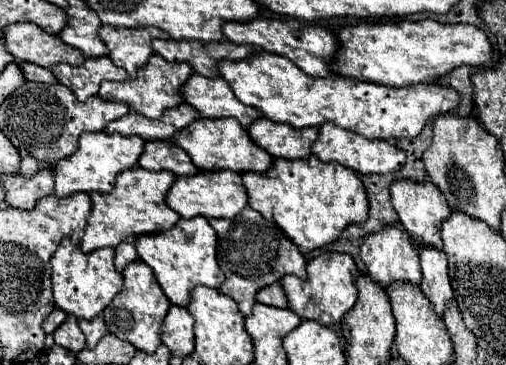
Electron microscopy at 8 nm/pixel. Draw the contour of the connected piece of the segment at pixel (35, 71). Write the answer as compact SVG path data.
M17 63L17 65L21 67L23 77L29 79L29 81L41 81L41 83L51 83L51 85L57 83L53 73L49 69L45 69L45 67L39 67L35 63Z

